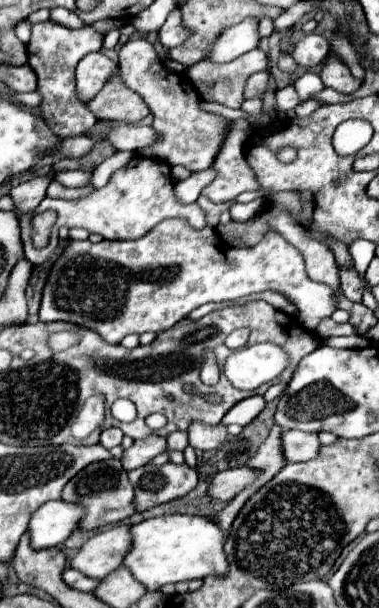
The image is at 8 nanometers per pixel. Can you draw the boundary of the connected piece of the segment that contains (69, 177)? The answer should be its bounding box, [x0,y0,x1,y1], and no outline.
[56,170,90,188]

